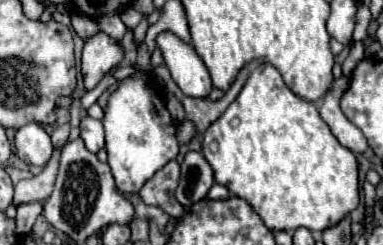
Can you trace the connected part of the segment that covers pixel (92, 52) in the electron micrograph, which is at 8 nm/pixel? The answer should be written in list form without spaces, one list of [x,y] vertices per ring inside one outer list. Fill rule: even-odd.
[[[99,31],[85,41],[81,73],[85,77],[85,89],[93,89],[113,67],[117,67],[125,57],[119,41],[111,39],[107,33]]]

